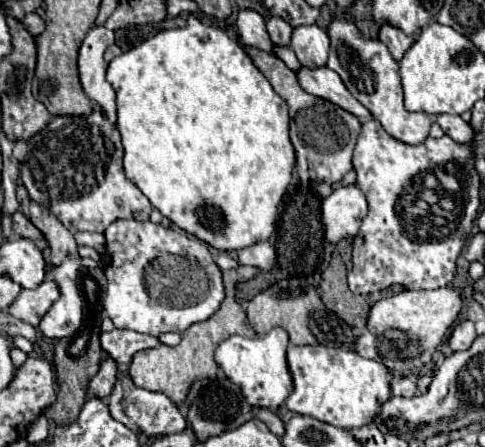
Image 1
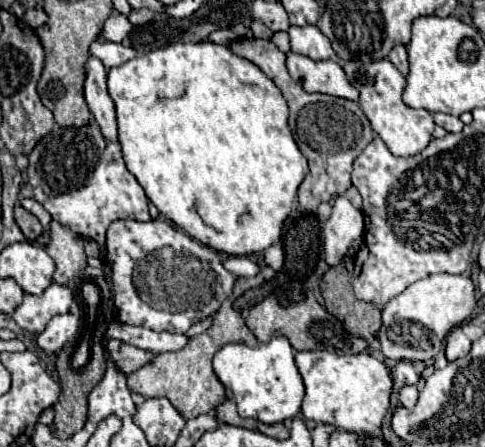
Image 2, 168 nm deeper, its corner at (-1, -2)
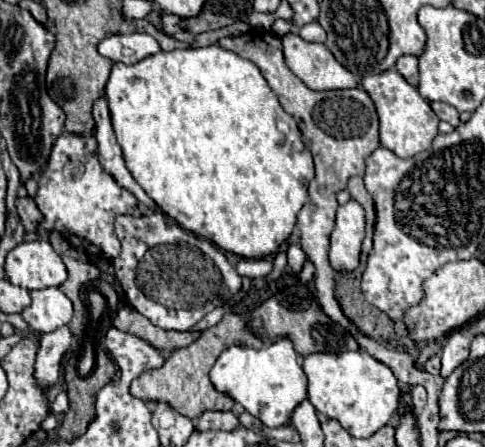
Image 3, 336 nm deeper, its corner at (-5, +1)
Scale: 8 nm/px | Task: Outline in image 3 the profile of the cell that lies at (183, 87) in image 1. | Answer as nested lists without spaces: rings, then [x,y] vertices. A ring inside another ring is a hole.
[[[219,45],[173,49],[169,53],[159,51],[157,55],[151,55],[135,65],[115,63],[111,69],[111,75],[107,79],[107,85],[105,85],[105,99],[109,103],[113,131],[115,131],[117,143],[121,145],[129,173],[135,177],[135,181],[145,189],[145,193],[159,205],[159,209],[165,215],[175,219],[183,229],[187,229],[199,237],[207,237],[209,241],[213,241],[221,249],[235,253],[243,259],[261,259],[267,255],[275,255],[285,245],[285,241],[293,233],[297,213],[301,211],[303,203],[309,199],[307,173],[309,173],[309,161],[311,161],[311,179],[313,179],[313,159],[309,159],[311,151],[303,145],[301,131],[299,131],[295,119],[283,111],[279,99],[275,97],[275,93],[267,85],[265,77],[257,69],[257,65],[253,65],[251,61],[247,61],[247,59],[243,59]]]

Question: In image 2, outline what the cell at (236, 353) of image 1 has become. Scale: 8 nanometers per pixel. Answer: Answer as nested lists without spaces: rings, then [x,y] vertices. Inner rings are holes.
[[[275,336],[267,344],[255,348],[247,344],[225,344],[213,358],[213,370],[225,388],[231,388],[239,416],[257,418],[265,424],[293,418],[305,396],[301,374],[293,362],[295,350],[285,336]]]

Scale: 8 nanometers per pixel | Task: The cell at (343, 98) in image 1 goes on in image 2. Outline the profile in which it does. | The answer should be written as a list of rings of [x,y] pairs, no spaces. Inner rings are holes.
[[[295,52],[287,54],[287,68],[291,78],[303,86],[305,92],[321,92],[329,96],[339,96],[345,100],[359,100],[357,88],[353,88],[343,72],[343,68],[333,60],[311,60]]]

